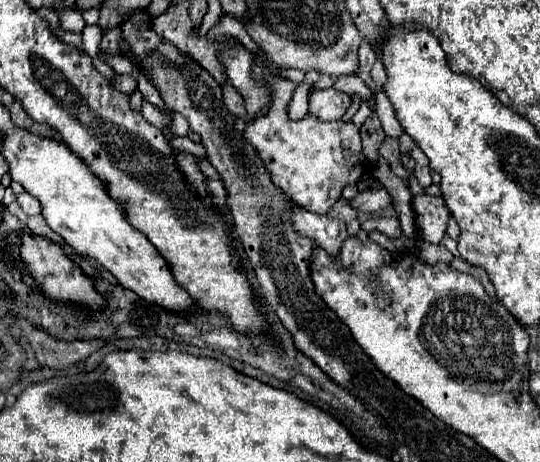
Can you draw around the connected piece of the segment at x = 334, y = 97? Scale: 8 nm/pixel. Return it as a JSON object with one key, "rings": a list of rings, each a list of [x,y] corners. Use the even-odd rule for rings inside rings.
{"rings":[[[337,89],[313,91],[309,97],[309,113],[317,115],[321,121],[339,121],[351,105],[351,97]]]}

